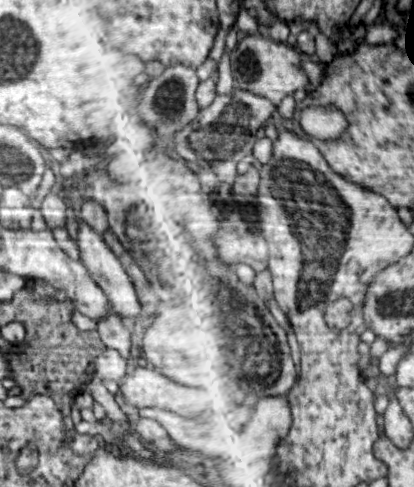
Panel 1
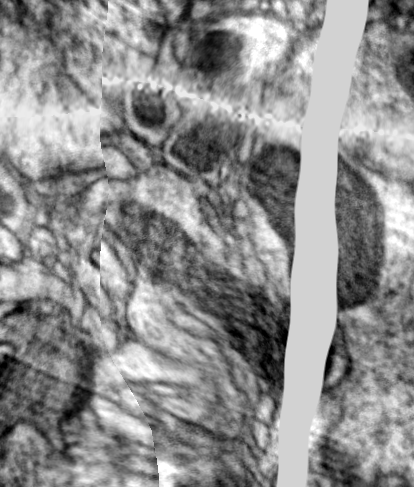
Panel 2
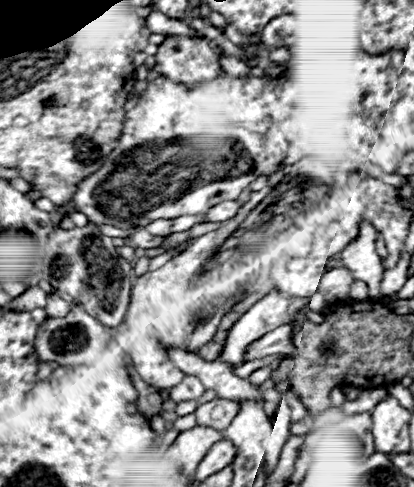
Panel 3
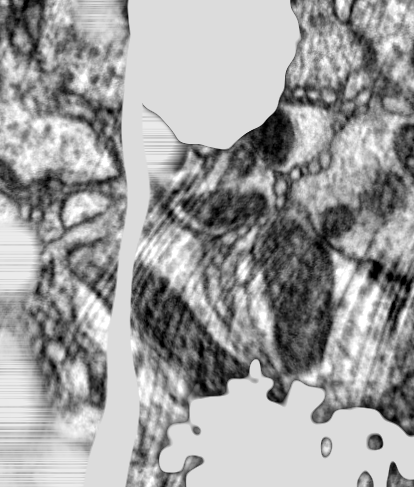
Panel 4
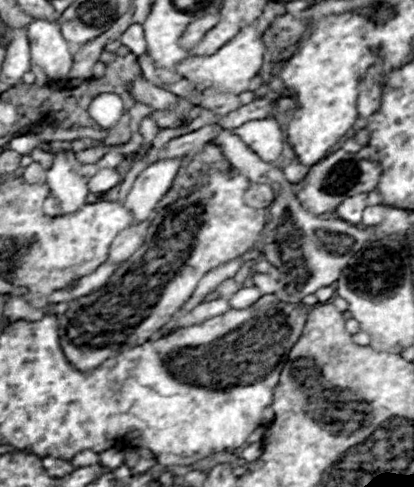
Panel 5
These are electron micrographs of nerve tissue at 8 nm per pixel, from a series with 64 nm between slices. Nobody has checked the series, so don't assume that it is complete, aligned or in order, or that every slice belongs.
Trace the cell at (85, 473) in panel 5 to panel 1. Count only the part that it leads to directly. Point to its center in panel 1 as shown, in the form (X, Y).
(397, 428)

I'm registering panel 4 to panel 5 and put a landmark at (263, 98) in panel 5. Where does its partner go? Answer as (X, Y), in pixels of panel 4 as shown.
(42, 199)

